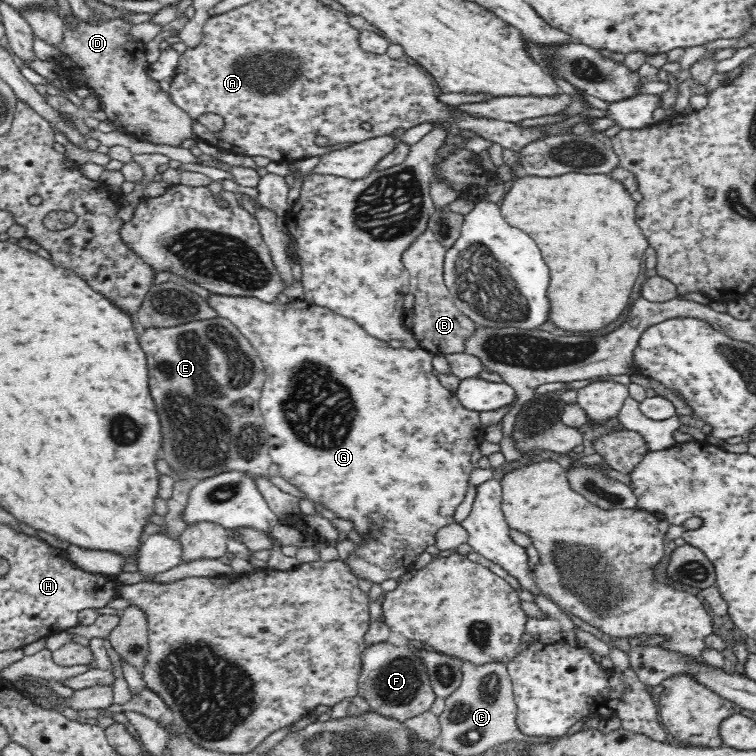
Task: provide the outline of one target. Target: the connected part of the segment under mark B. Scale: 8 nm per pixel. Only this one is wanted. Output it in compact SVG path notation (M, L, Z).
M428 229L421 232L402 252L402 263L410 276L410 292L416 297L411 332L420 347L435 355L462 352L464 339L472 336L477 327L477 324L456 307L457 302L445 284L443 266L446 252L447 248Z

